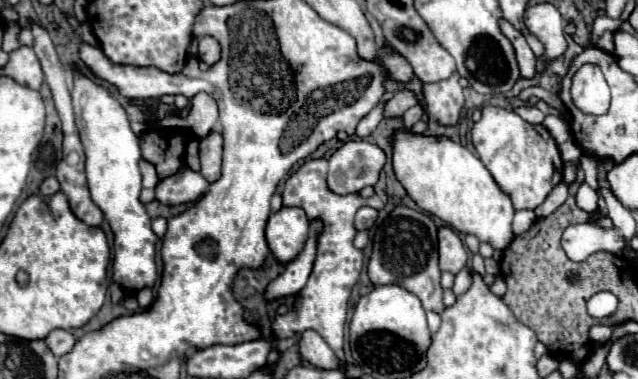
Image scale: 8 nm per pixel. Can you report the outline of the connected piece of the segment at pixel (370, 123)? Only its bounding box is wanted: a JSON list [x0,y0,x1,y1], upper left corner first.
[355,92,394,138]

